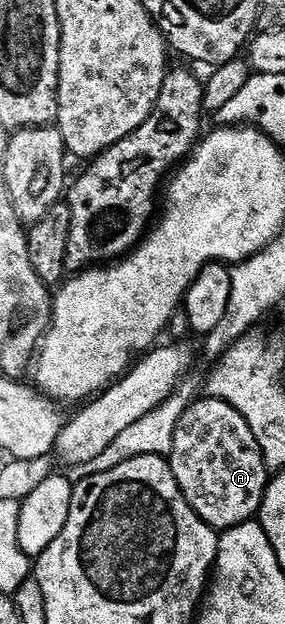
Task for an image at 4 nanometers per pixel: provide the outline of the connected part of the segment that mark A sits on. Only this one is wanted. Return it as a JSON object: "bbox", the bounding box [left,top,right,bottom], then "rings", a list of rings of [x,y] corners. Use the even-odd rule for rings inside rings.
{"bbox":[169,396,269,531],"rings":[[[208,396],[194,400],[177,423],[169,460],[189,507],[216,531],[252,520],[263,505],[269,480],[267,464],[249,423],[229,403]]]}

